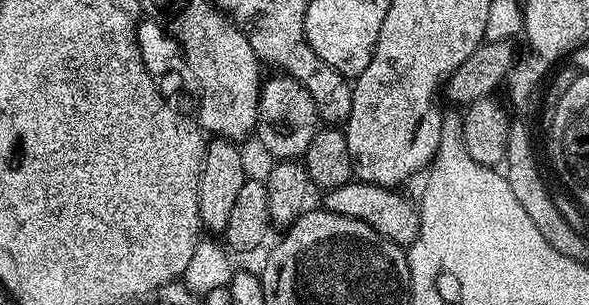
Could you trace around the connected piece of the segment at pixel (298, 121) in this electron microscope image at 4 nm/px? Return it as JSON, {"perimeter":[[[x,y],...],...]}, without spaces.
{"perimeter":[[[274,73],[274,78],[266,77],[261,83],[261,99],[257,113],[255,138],[265,145],[265,150],[273,160],[297,160],[305,155],[311,140],[315,140],[319,129],[319,115],[311,92],[299,84],[289,74]]]}

